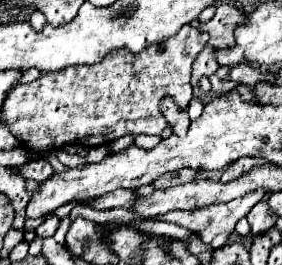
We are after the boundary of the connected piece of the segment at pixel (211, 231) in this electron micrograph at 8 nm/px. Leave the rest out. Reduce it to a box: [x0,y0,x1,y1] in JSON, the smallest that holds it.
[158,189,266,244]

